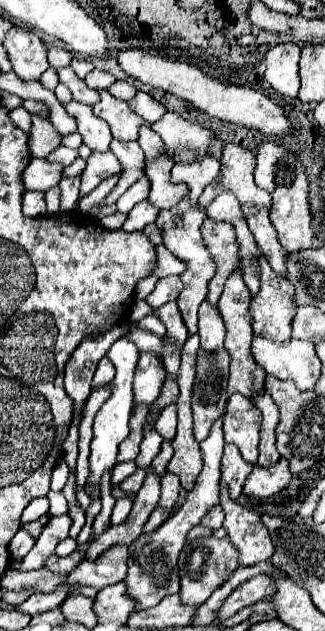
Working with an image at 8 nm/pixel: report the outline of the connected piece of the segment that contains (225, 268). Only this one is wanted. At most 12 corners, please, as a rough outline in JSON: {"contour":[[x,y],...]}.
{"contour":[[203,221],[203,243],[217,265],[207,301],[217,307],[227,277],[241,269],[229,223]]}

